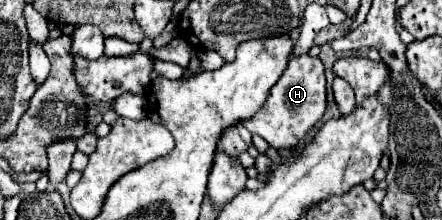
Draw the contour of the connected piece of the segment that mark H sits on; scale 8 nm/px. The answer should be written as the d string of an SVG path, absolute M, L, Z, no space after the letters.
M302 53L300 57L292 57L286 71L282 73L280 81L270 89L270 95L264 107L248 117L244 125L250 133L260 135L270 147L276 149L292 149L304 141L304 135L320 121L326 111L326 77L324 77L324 63L318 57L310 57Z

